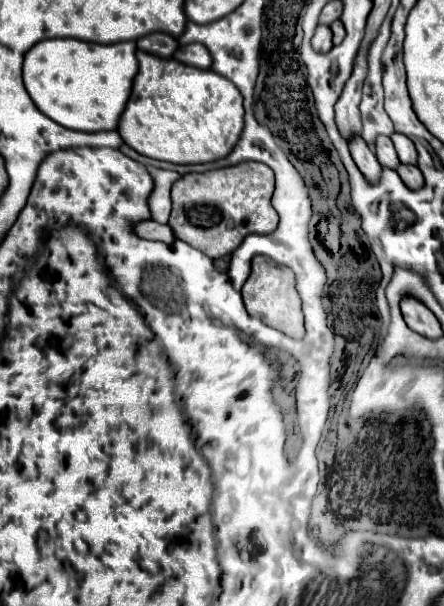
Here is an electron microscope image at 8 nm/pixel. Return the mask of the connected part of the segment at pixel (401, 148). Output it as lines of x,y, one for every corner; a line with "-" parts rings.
392,133
390,139
392,139
394,147
396,147
396,153
398,153
400,161
402,161
402,163
416,165
416,159
418,159
418,157
416,157
416,147
414,147
414,143
412,143
406,135
402,135
402,133

